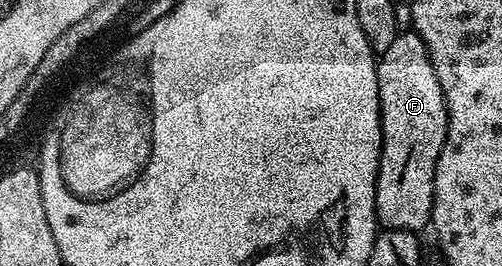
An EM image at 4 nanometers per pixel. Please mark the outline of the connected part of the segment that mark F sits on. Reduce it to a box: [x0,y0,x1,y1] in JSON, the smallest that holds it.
[376,31,448,230]

